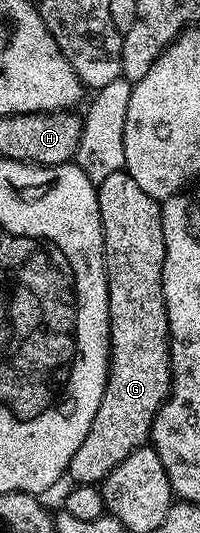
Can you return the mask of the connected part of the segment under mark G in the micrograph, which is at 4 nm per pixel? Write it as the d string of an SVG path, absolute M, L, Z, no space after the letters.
M127 171L106 175L106 179L102 179L96 185L96 194L98 195L98 207L102 219L102 231L104 232L104 270L108 276L110 360L108 362L108 382L106 383L106 391L102 391L102 403L98 403L98 415L94 415L94 423L90 423L90 431L86 431L86 439L82 439L82 447L78 447L78 451L74 451L74 459L70 459L68 464L67 480L70 479L69 482L78 485L96 485L103 482L104 477L110 475L110 471L114 471L114 467L118 467L118 463L122 463L122 459L126 459L126 455L130 455L136 449L143 447L152 436L152 424L158 415L158 411L172 391L172 360L168 350L168 316L166 315L166 299L162 291L162 267L164 266L166 247L162 235L161 202L155 201L150 195L146 195L146 191L142 191L142 187L138 187L138 183L134 183L134 179Z

